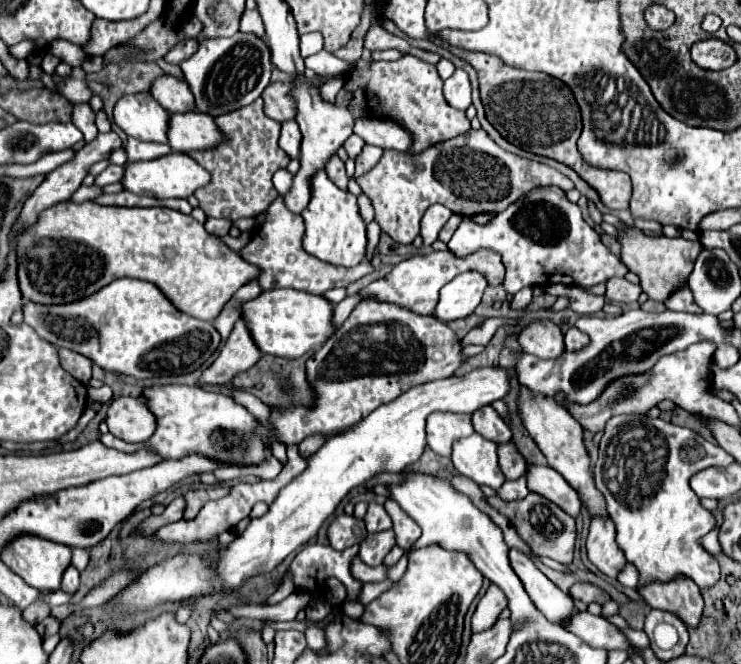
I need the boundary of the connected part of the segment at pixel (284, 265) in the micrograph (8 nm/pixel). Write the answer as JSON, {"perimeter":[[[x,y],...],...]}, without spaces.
{"perimeter":[[[278,197],[268,207],[268,217],[266,217],[264,225],[252,235],[250,243],[240,251],[240,255],[248,263],[254,263],[262,269],[262,273],[258,277],[258,285],[264,291],[290,287],[290,289],[298,289],[298,291],[306,291],[306,293],[314,293],[314,295],[324,295],[326,291],[330,291],[334,287],[348,287],[350,283],[358,281],[360,277],[372,273],[372,267],[366,261],[348,269],[348,267],[334,267],[330,263],[322,263],[320,259],[314,259],[314,255],[306,255],[306,251],[302,251],[304,231],[306,229],[302,223],[302,215],[294,215],[294,213],[286,211],[282,197]]]}

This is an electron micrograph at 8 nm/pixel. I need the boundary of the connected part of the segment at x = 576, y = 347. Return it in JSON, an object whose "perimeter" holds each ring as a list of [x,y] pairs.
{"perimeter":[[[568,327],[566,337],[564,337],[564,341],[566,341],[566,349],[568,349],[568,351],[580,351],[582,347],[586,347],[588,339],[590,339],[590,337],[588,337],[586,333],[578,331],[578,327]]]}

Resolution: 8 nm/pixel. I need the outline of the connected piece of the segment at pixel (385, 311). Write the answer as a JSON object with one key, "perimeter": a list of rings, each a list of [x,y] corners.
{"perimeter":[[[362,299],[342,327],[306,363],[308,381],[318,395],[316,407],[288,407],[286,413],[272,411],[270,421],[276,437],[290,445],[312,433],[344,431],[410,387],[452,375],[464,361],[460,351],[462,347],[454,331],[432,315],[414,315],[414,311],[394,307],[392,303]]]}

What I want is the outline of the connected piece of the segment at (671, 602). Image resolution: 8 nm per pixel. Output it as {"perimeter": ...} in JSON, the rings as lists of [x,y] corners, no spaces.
{"perimeter":[[[678,575],[678,579],[672,579],[670,583],[648,583],[638,591],[652,609],[672,611],[688,627],[696,627],[702,617],[704,601],[700,587],[684,575]]]}

